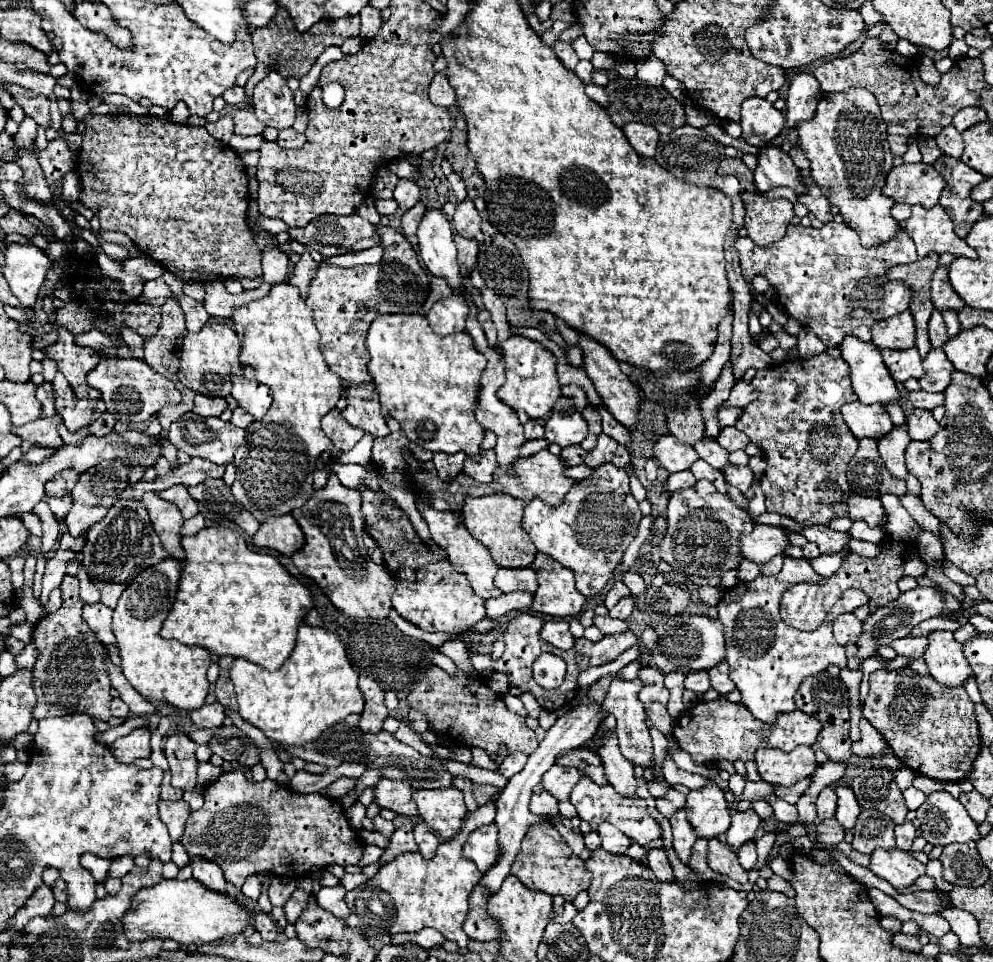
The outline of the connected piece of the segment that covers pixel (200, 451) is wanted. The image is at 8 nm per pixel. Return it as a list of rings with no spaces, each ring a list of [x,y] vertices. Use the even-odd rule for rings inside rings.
[[[186,413],[186,415],[182,415],[178,421],[174,421],[174,423],[170,425],[170,431],[168,431],[168,433],[170,433],[170,435],[168,435],[170,443],[172,443],[178,451],[184,451],[184,453],[190,455],[190,457],[206,459],[206,461],[216,463],[216,465],[232,463],[236,449],[238,449],[238,447],[244,443],[244,439],[246,439],[246,431],[234,427],[234,425],[228,423],[228,421],[222,421],[222,419],[218,419],[218,417],[200,417],[200,415],[194,415],[194,413]]]

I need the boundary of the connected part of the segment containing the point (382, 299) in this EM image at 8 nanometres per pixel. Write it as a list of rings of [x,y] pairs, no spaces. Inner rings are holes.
[[[378,225],[380,237],[382,237],[382,247],[384,247],[384,257],[378,265],[356,265],[352,269],[342,269],[342,267],[328,267],[322,265],[318,267],[316,279],[310,285],[310,295],[306,299],[306,305],[312,309],[314,313],[314,323],[320,331],[320,351],[330,367],[330,371],[334,371],[336,375],[340,375],[342,379],[350,381],[350,383],[372,383],[372,375],[368,373],[368,351],[366,351],[366,333],[368,327],[372,323],[372,319],[380,313],[418,313],[420,307],[424,305],[426,297],[428,297],[428,273],[424,271],[424,267],[418,261],[416,251],[412,249],[412,245],[408,243],[408,239],[404,235],[400,235],[396,229],[392,227],[384,227]],[[358,309],[368,309],[370,317],[364,319],[356,319],[356,311]]]

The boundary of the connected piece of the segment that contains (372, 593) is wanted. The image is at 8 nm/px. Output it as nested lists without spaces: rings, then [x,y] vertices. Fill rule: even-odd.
[[[330,475],[324,489],[314,491],[304,507],[290,513],[306,535],[306,545],[292,555],[292,561],[304,577],[318,583],[322,593],[342,615],[378,621],[386,619],[392,609],[390,597],[392,591],[396,591],[396,579],[386,573],[384,565],[374,565],[370,561],[362,543],[364,517],[360,505],[360,491],[344,487],[336,475]]]

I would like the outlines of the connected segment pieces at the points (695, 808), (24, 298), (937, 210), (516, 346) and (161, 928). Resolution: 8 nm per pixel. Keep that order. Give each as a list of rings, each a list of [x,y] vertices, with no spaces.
[[[710,779],[702,789],[688,793],[686,815],[700,839],[714,839],[724,835],[730,827],[730,811],[724,791]]]
[[[10,243],[4,249],[4,257],[2,275],[6,277],[12,293],[24,307],[32,307],[50,269],[50,259],[36,245],[22,243]]]
[[[914,205],[910,219],[902,223],[902,229],[908,231],[908,235],[916,243],[920,259],[932,251],[952,253],[956,257],[968,257],[968,259],[976,257],[976,251],[968,247],[968,243],[954,233],[954,223],[940,205],[932,209]]]
[[[508,337],[504,343],[500,343],[500,351],[506,363],[506,381],[498,389],[496,397],[502,399],[512,409],[526,411],[532,419],[542,419],[550,413],[560,393],[560,383],[556,377],[556,357],[544,349],[538,341],[526,339],[526,337]]]
[[[164,879],[152,887],[144,887],[140,889],[130,903],[130,911],[126,911],[124,919],[122,919],[122,927],[126,931],[126,939],[130,941],[144,941],[148,937],[152,939],[172,939],[176,943],[182,945],[204,945],[204,943],[212,943],[222,939],[224,935],[236,935],[242,933],[246,925],[252,923],[252,911],[244,909],[242,905],[238,905],[234,901],[234,897],[230,895],[222,895],[216,891],[210,891],[206,887],[202,887],[202,883],[198,883],[196,879],[188,879],[188,881],[178,881],[178,879]]]

